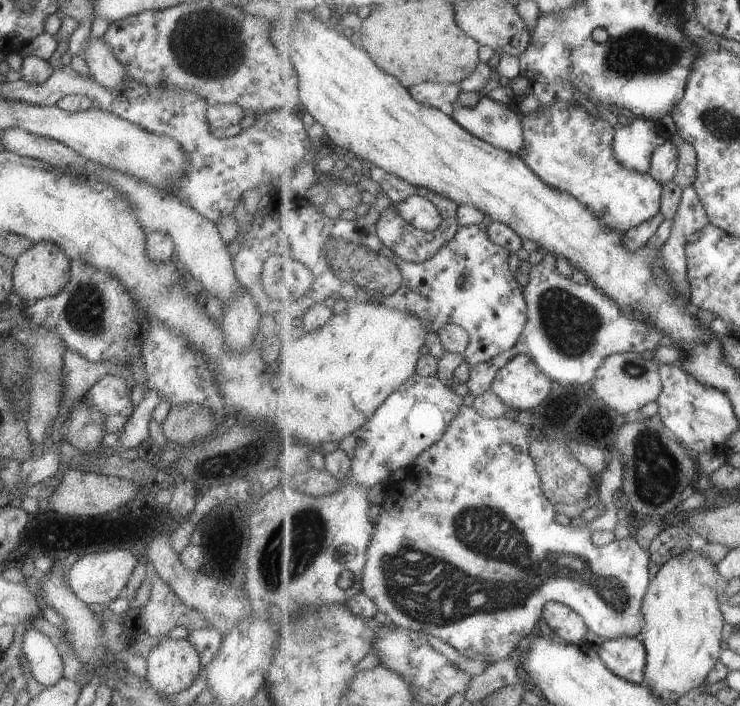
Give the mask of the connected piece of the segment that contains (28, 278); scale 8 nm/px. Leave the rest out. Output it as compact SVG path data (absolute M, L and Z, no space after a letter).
M41 241L15 260L13 267L13 290L27 303L33 303L42 298L52 297L59 294L71 276L71 260L65 251L54 242Z

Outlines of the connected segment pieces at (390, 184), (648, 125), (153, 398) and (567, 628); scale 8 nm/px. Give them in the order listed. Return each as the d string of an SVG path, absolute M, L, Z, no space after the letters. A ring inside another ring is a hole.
M370 165L369 174L377 181L394 203L402 203L413 195L424 195L424 187L410 184L408 180L388 172L379 165Z
M638 117L627 126L618 124L615 154L630 169L650 173L656 150L673 138L661 121Z
M152 389L147 391L144 400L135 406L133 414L126 422L125 430L121 433L119 444L111 451L118 454L120 451L128 448L137 448L141 443L149 438L149 423L152 412L162 403L160 394Z
M550 602L545 608L544 628L552 628L566 642L583 644L591 631L582 614L560 602Z

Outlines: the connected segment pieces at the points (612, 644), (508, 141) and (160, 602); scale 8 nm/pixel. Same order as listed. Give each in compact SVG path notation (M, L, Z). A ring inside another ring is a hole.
M638 637L607 640L599 650L609 668L635 684L644 684L649 655L646 644Z
M487 96L481 98L480 102L474 106L462 106L456 102L452 116L471 134L496 146L499 150L521 156L521 153L527 148L525 124L522 121L522 116L508 104L502 104L502 102L492 100Z
M148 562L147 578L150 579L150 601L140 612L140 628L150 636L164 636L177 626L184 626L190 631L209 627L199 611L185 606L160 579L154 566Z

